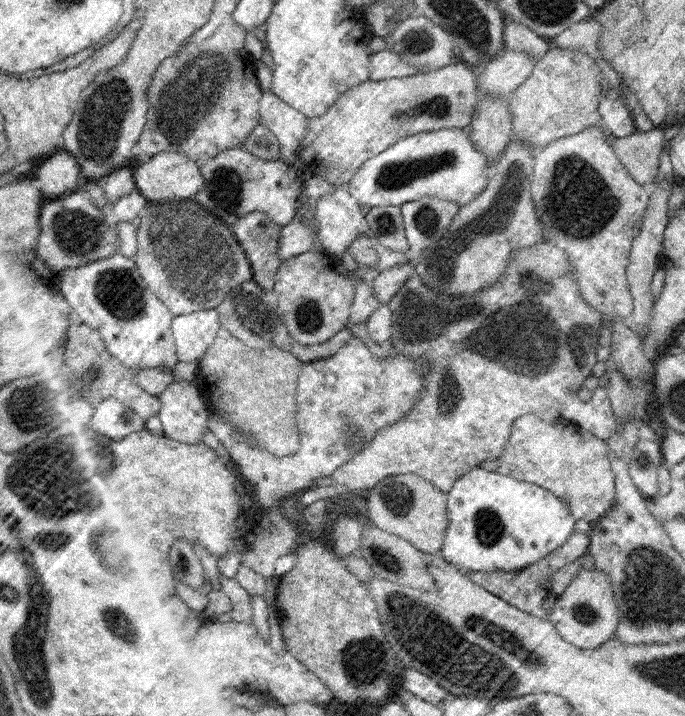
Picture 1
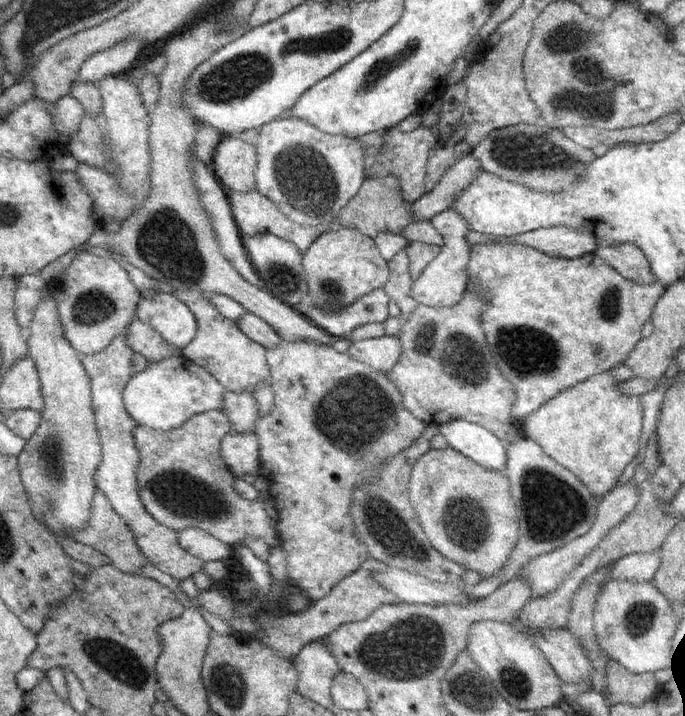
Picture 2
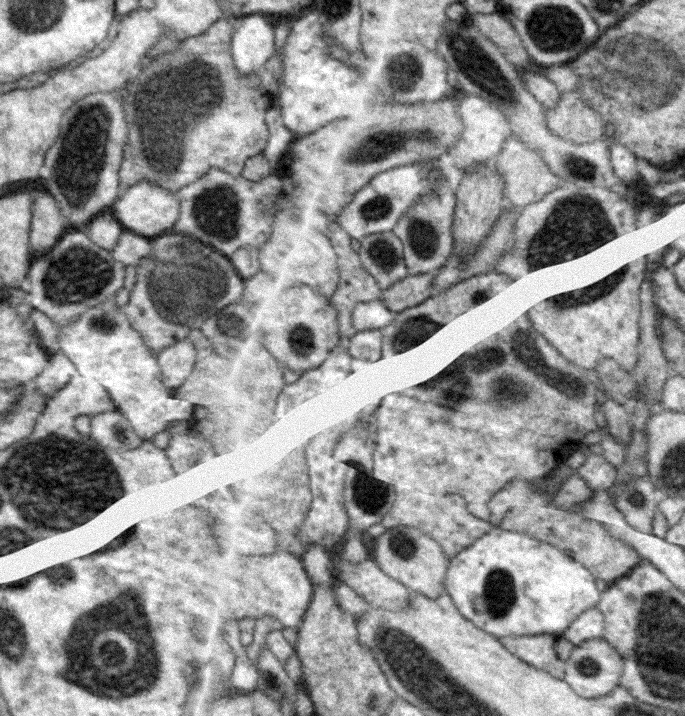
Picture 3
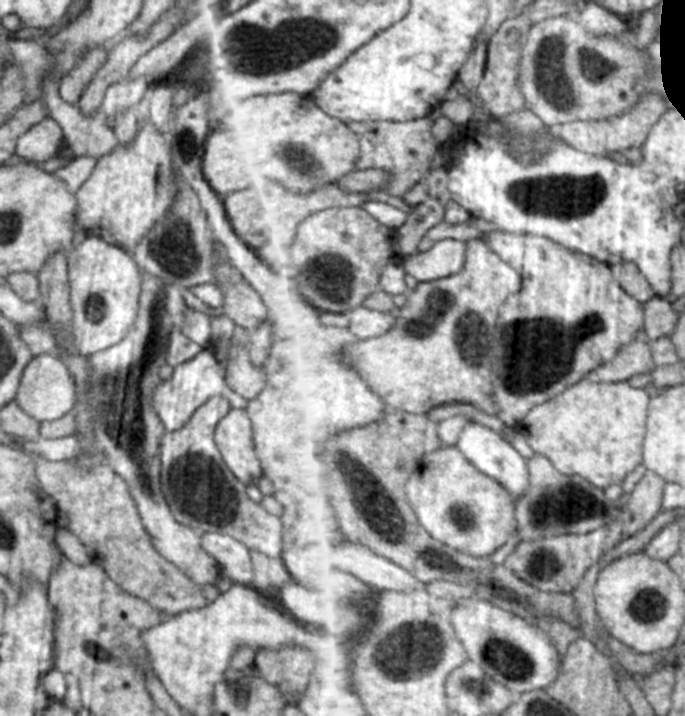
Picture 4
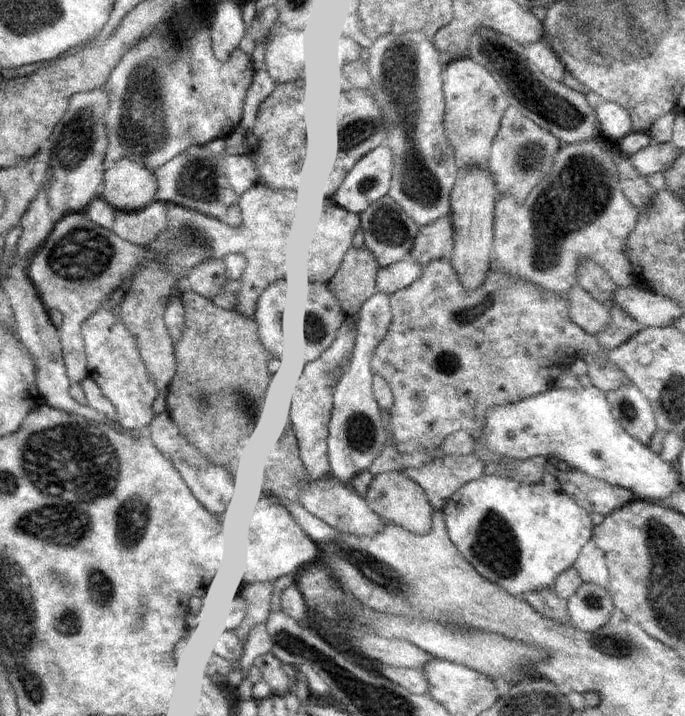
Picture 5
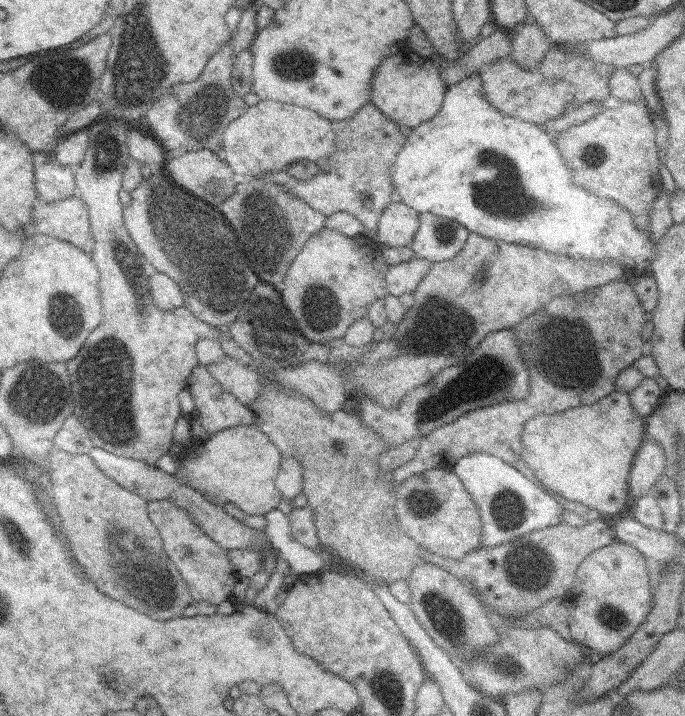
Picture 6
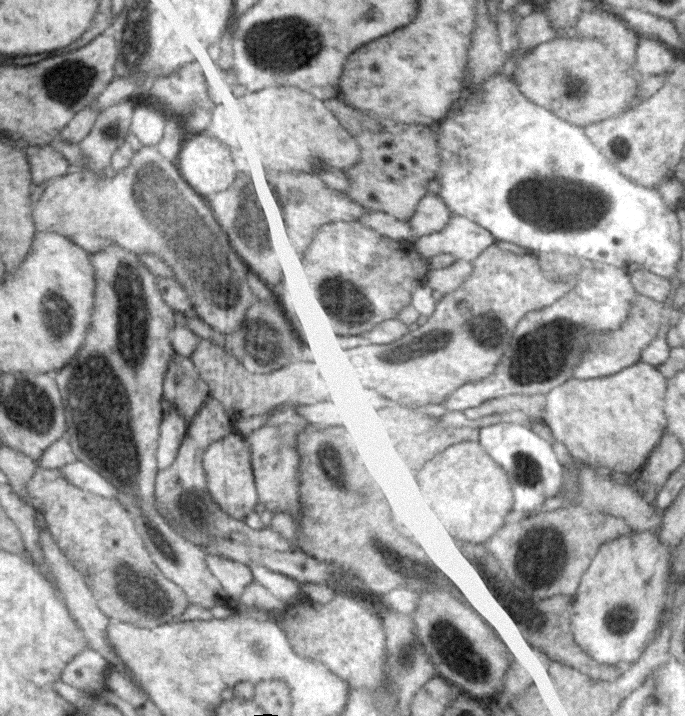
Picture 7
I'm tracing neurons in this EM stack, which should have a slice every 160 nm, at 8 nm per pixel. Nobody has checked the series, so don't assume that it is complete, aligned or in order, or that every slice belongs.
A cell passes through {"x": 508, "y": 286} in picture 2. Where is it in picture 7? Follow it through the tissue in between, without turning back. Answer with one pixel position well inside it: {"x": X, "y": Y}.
{"x": 548, "y": 342}

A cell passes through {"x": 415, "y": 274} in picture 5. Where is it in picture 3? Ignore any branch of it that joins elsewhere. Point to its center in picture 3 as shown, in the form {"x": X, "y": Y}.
{"x": 374, "y": 315}

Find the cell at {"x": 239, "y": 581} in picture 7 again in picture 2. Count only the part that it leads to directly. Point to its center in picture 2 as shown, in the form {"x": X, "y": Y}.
{"x": 197, "y": 541}

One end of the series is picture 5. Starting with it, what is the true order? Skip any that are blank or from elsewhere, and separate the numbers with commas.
5, 3, 1, 6, 7, 4, 2

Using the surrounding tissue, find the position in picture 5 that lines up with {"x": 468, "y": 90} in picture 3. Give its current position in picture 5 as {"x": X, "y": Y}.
{"x": 473, "y": 57}

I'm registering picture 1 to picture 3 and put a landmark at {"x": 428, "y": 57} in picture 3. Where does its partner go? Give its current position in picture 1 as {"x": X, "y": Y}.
{"x": 422, "y": 37}

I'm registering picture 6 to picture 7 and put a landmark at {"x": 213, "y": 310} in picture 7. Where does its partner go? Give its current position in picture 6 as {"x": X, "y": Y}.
{"x": 225, "y": 308}

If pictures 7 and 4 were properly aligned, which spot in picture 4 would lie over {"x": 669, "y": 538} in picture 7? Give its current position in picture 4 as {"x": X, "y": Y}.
{"x": 666, "y": 547}

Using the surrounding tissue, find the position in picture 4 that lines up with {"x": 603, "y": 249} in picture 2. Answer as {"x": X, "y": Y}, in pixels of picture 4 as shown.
{"x": 601, "y": 254}

